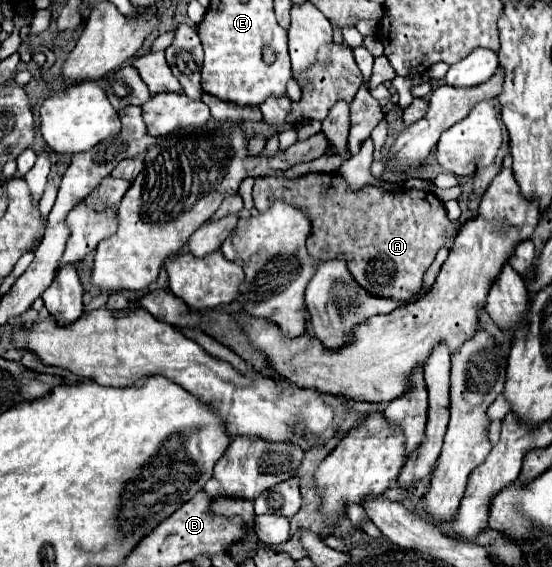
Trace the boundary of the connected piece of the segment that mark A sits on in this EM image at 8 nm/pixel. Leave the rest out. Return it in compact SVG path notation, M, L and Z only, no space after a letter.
M284 173L260 177L252 195L258 211L266 211L274 199L282 199L308 213L312 235L306 245L316 259L344 257L354 279L366 291L400 301L408 301L422 291L422 275L432 257L440 247L452 243L460 227L460 223L448 219L442 201L430 191L384 191L376 185L354 191L338 173L306 173L296 179L288 179Z

